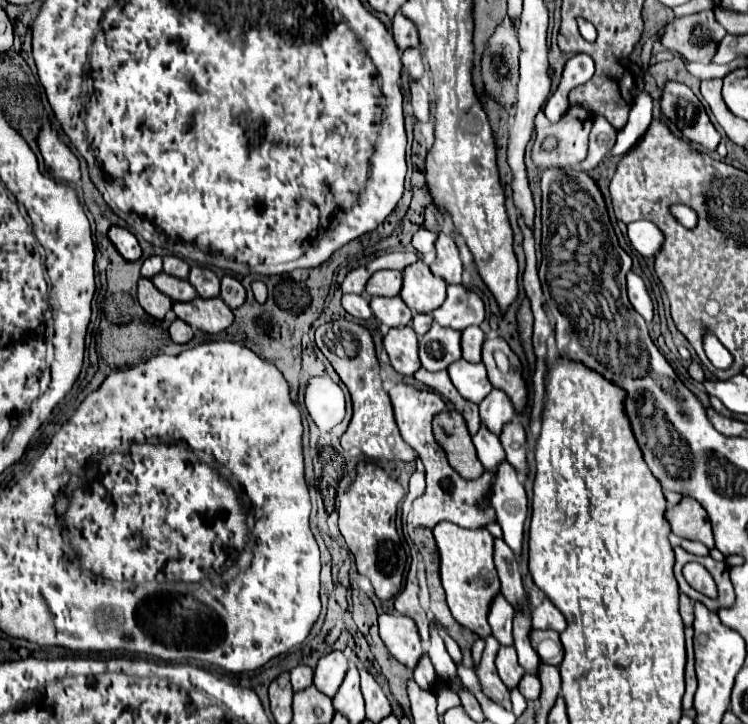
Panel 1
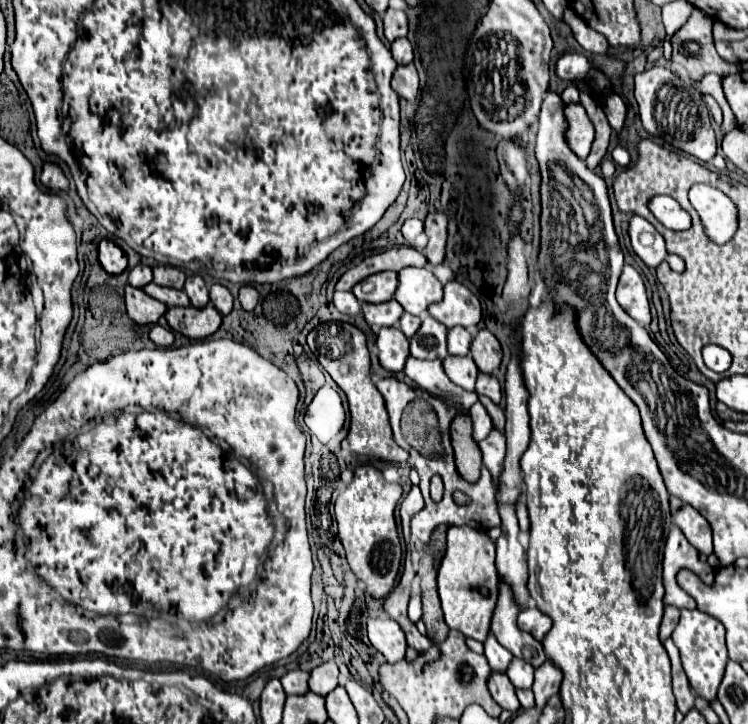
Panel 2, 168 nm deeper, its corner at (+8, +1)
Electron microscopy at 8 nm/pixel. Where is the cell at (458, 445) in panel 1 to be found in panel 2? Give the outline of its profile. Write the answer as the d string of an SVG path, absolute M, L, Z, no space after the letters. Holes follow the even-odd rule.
M460 414L450 426L452 446L456 454L456 468L466 482L476 482L482 468L482 452L472 438L472 420L468 414Z

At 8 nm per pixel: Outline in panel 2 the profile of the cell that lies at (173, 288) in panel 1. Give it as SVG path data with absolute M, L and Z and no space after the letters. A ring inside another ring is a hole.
M154 282L146 284L142 288L148 296L154 296L156 300L162 300L168 308L170 306L190 306L190 300L186 296L184 290L176 290L176 288L164 288L164 286L158 286Z

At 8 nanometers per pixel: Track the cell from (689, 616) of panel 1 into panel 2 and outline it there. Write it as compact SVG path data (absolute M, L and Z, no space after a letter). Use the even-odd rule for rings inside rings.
M666 606L664 608L664 618L662 618L662 624L660 624L660 640L664 642L666 638L670 638L670 634L674 632L676 624L678 624L678 618L680 618L680 610L674 608L674 606Z

